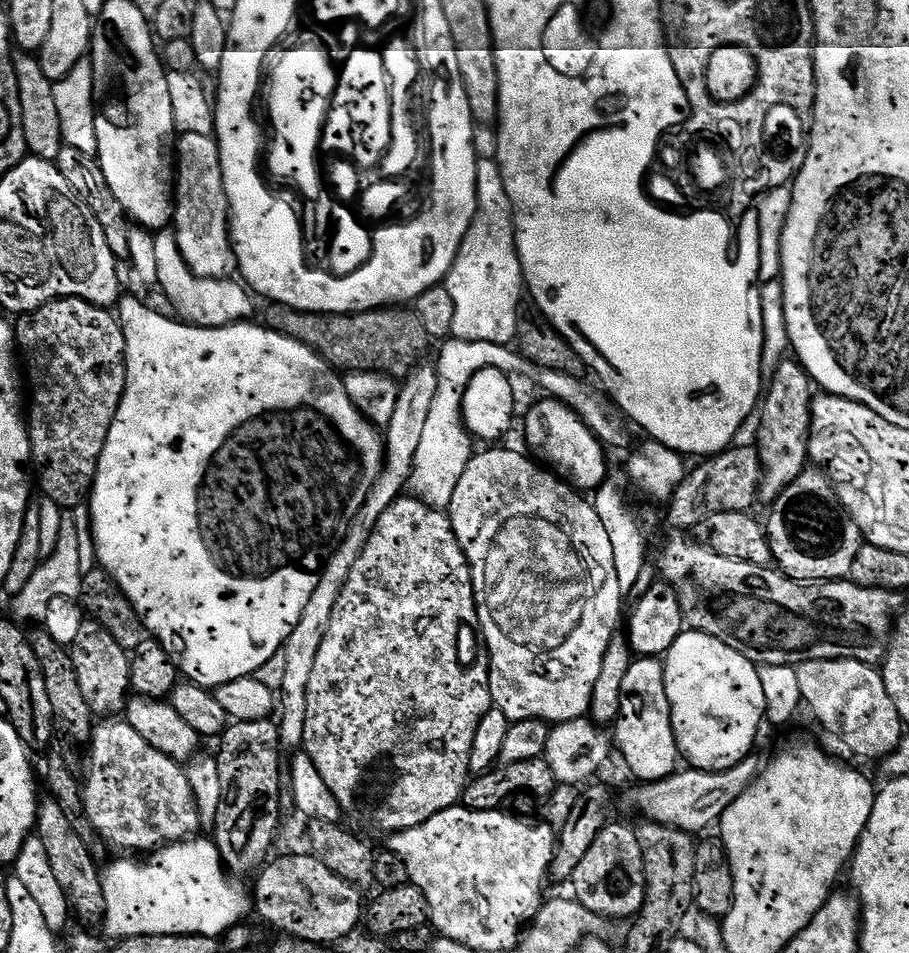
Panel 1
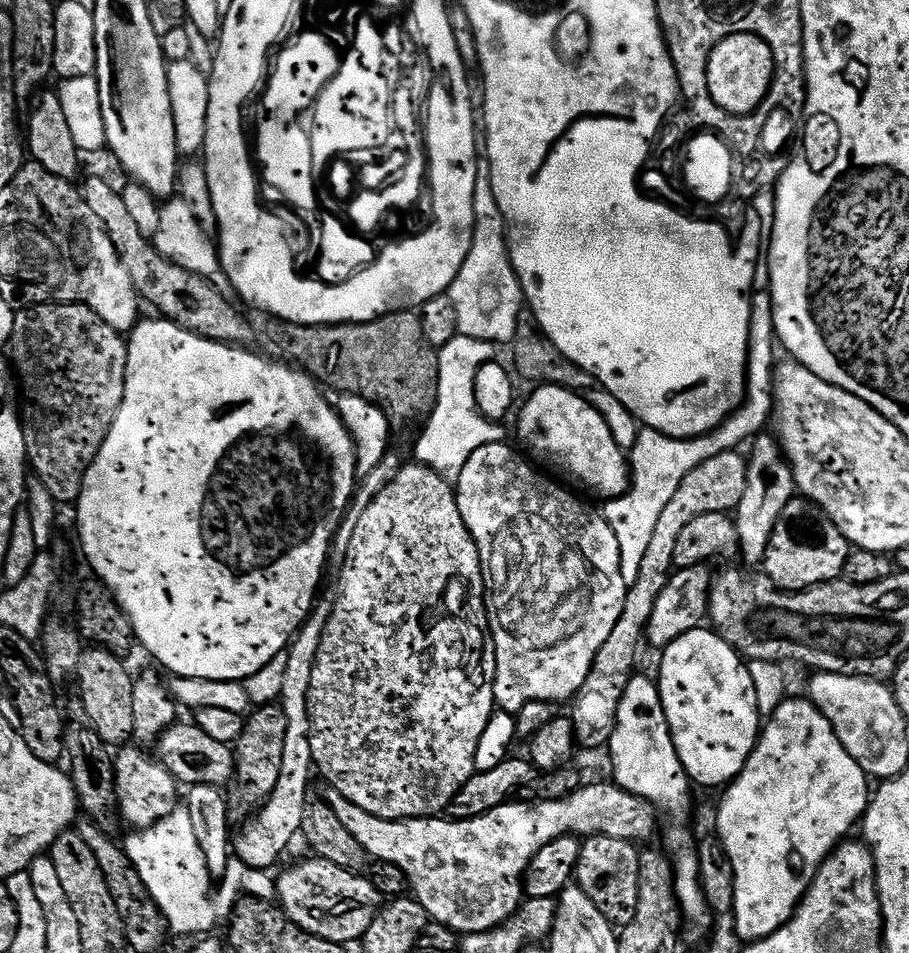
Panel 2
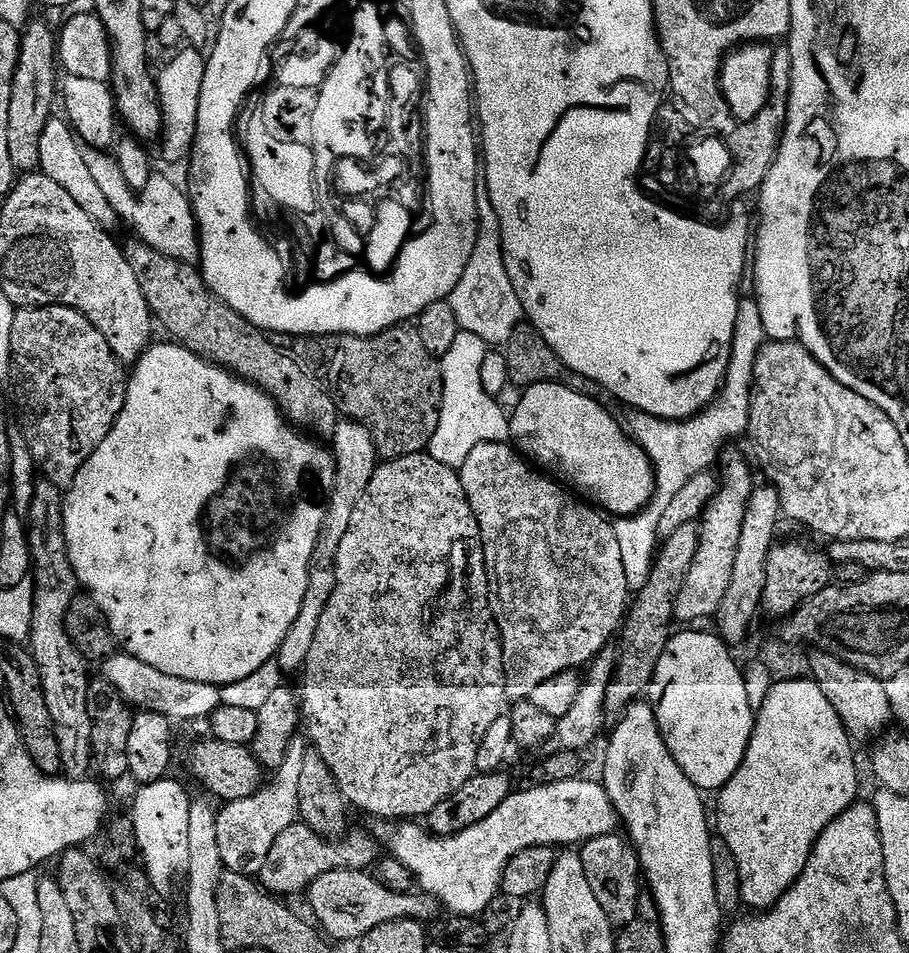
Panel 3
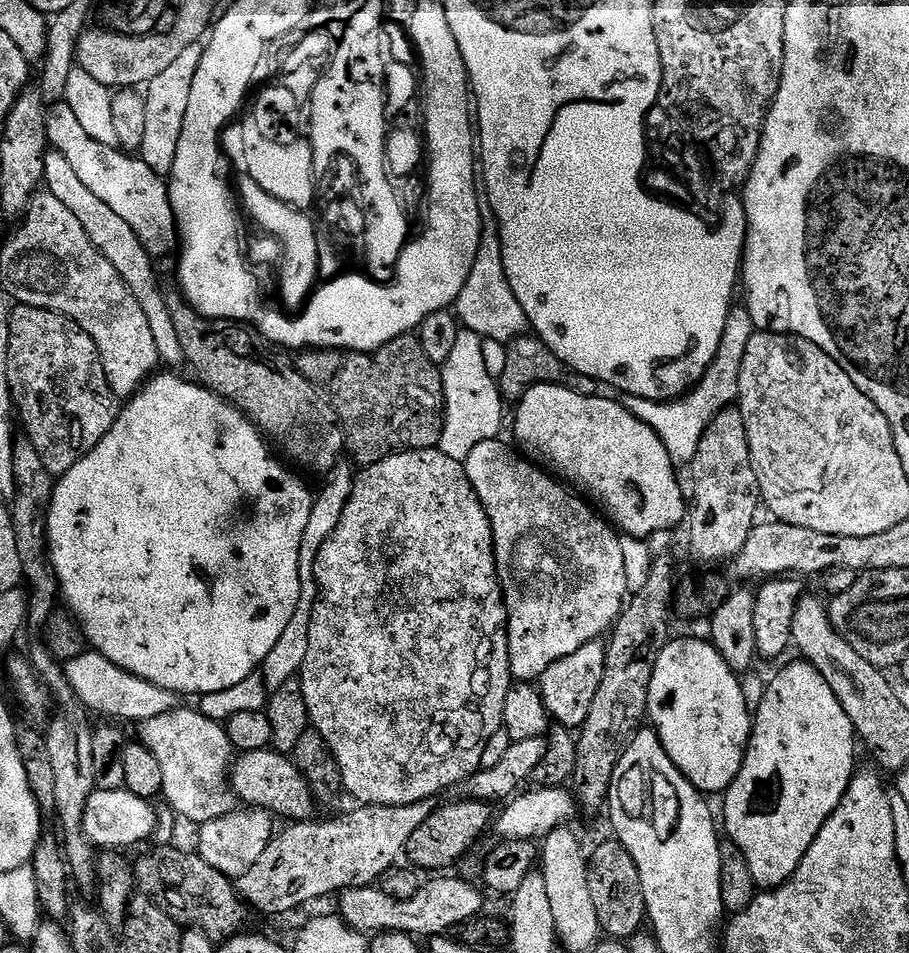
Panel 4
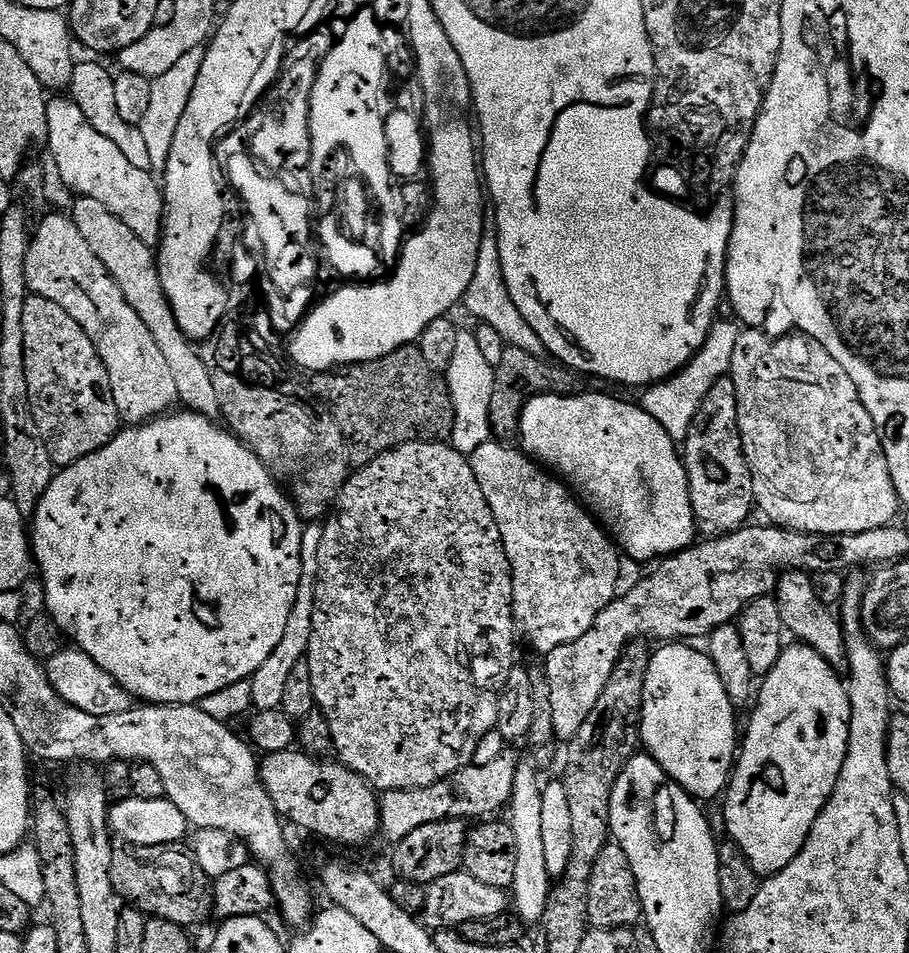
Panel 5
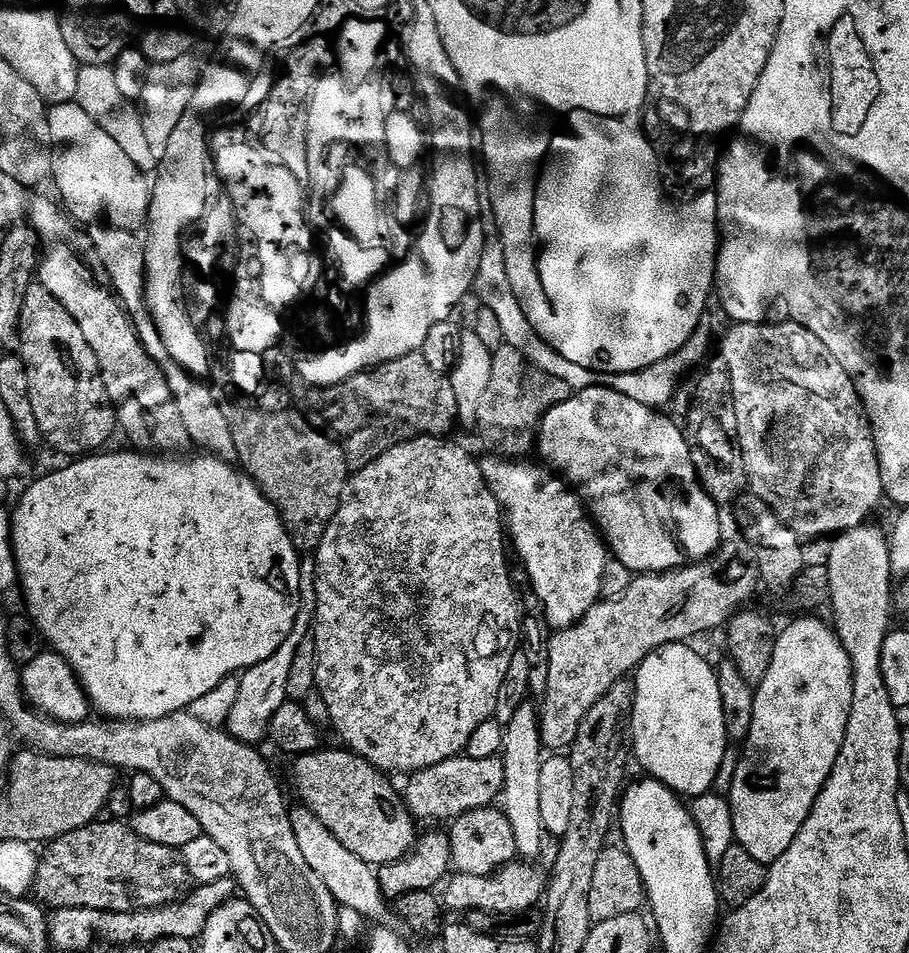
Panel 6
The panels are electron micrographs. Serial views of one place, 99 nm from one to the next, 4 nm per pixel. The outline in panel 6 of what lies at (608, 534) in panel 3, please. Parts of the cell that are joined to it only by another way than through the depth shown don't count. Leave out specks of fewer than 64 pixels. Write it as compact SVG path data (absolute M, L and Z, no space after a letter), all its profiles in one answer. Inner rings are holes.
M488 454L488 457L480 460L482 478L486 478L494 498L500 504L511 547L512 544L516 547L516 552L520 555L525 570L528 571L528 580L532 583L533 594L536 595L533 596L535 603L544 610L545 625L552 630L569 628L577 624L601 599L602 576L606 574L610 552L593 517L589 513L589 517L584 513L585 505L581 497L547 467L539 463L538 465L524 463L528 462L517 462L512 458Z

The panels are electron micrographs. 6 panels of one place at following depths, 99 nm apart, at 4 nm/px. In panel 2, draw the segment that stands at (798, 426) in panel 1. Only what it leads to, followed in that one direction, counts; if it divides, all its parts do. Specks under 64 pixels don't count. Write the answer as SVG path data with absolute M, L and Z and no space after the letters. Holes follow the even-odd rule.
M761 434L751 441L752 456L747 457L748 473L746 474L746 491L742 494L742 502L734 509L736 529L740 535L739 555L744 556L745 565L763 565L764 555L770 546L770 538L774 534L774 526L778 518L782 518L782 510L797 495L796 483L792 477L792 468L788 459L780 449L779 443L772 434Z

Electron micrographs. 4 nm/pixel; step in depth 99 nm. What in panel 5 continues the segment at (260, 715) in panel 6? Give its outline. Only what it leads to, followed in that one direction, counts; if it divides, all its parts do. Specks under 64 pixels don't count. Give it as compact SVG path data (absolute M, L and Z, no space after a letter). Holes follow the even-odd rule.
M312 522L307 525L302 534L302 574L298 586L298 598L294 610L290 614L290 622L286 622L286 634L282 634L282 642L274 646L274 654L262 662L258 671L250 677L252 682L252 706L256 712L265 712L280 708L282 694L286 691L286 681L290 678L290 670L298 666L308 655L310 638L314 630L314 610L316 609L316 585L320 578L318 566L318 549L322 547L324 524Z

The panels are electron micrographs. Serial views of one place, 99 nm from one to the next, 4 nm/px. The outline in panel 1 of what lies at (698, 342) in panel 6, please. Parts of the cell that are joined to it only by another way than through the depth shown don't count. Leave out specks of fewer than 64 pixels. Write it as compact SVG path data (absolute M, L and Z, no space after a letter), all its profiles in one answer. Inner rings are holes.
M477 159L474 222L448 271L446 287L454 298L455 339L507 345L515 341L522 316L520 295L525 295L526 285L516 249L516 216L495 159Z

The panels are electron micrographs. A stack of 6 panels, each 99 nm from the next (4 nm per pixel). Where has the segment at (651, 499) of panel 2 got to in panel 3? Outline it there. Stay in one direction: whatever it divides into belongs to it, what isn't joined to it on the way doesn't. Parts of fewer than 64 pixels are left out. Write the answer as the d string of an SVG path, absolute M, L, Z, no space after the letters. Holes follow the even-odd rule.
M754 298L741 299L738 306L738 322L734 324L728 376L724 379L724 387L715 400L704 411L691 416L688 420L663 420L645 412L631 413L632 417L629 418L627 427L636 443L652 459L652 467L656 470L656 493L641 512L635 516L621 516L614 524L618 534L618 546L622 549L622 566L626 569L629 593L638 593L642 586L646 586L648 575L656 563L658 545L662 540L662 513L666 511L666 506L670 506L674 494L678 494L678 490L682 490L682 486L686 486L690 478L709 471L717 463L718 454L723 453L731 445L728 444L731 440L738 439L740 435L743 437L747 433L756 383L754 366L765 342L762 310L758 302Z

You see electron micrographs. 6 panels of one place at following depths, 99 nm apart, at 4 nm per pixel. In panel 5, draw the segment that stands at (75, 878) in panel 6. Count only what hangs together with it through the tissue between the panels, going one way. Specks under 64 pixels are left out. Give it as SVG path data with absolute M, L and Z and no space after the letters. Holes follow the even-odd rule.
M120 842L112 850L112 881L116 893L125 905L137 908L145 917L174 922L181 928L191 929L191 924L200 924L214 912L214 880L207 876L198 866L198 862L183 847L169 846L138 846Z

